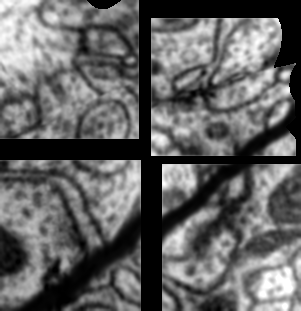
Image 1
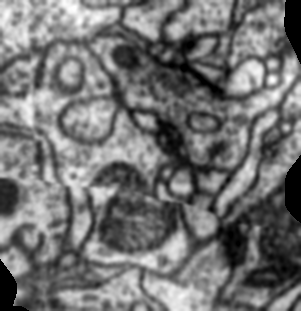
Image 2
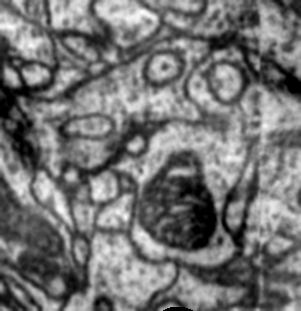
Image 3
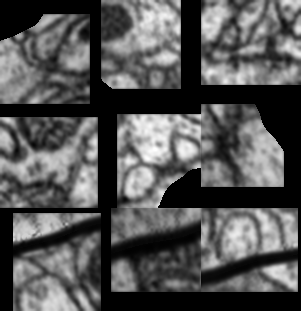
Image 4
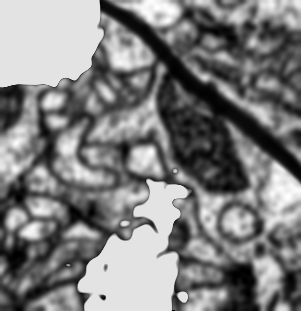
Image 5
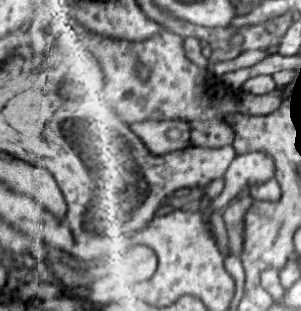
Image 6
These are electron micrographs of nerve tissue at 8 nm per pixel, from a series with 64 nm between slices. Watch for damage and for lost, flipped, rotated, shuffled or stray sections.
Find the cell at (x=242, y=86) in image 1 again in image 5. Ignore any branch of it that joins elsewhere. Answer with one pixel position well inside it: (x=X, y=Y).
(x=34, y=230)

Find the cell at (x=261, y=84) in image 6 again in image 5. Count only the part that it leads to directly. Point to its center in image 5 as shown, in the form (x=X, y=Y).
(x=44, y=206)

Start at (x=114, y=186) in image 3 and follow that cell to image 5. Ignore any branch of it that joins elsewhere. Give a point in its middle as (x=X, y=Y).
(x=110, y=97)

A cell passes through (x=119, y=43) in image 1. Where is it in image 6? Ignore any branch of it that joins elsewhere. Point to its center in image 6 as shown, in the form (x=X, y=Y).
(x=202, y=2)

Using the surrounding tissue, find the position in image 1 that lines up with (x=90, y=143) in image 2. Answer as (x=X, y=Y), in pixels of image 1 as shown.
(x=115, y=167)

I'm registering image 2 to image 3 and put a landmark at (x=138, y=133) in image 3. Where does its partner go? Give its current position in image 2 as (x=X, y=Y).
(x=158, y=127)

